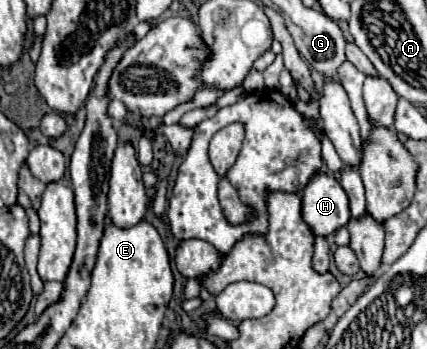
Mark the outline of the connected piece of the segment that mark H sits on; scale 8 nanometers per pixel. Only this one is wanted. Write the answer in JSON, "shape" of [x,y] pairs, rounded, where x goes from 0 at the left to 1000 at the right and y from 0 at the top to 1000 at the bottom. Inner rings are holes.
{"shape":[[[738,493],[710,539],[710,630],[733,670],[770,676],[822,625],[817,573],[770,493]]]}

